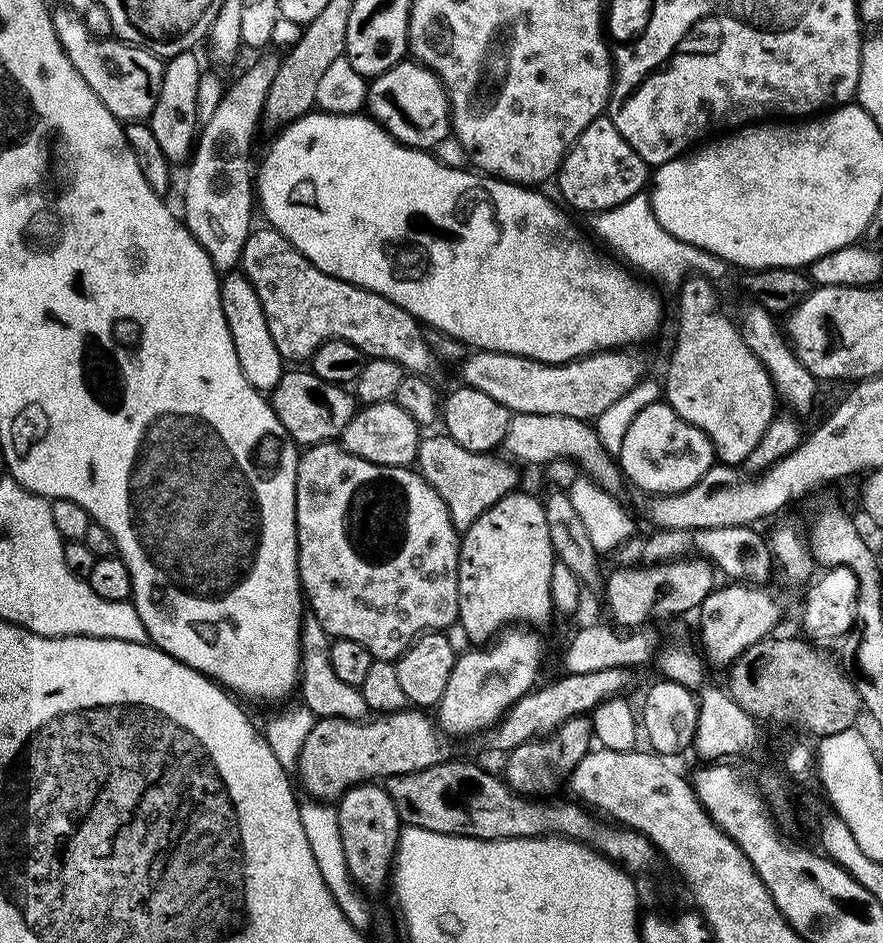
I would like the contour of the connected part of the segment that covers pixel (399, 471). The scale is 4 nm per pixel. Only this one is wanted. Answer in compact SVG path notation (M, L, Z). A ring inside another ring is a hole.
M338 442L305 447L299 453L296 462L296 541L302 595L311 615L316 616L318 622L322 622L322 630L326 630L329 637L358 642L358 646L366 646L366 650L370 650L370 654L375 659L395 662L415 642L417 636L422 636L425 632L444 632L457 623L460 614L458 610L458 562L460 561L458 533L446 510L446 502L442 502L438 490L434 490L434 486L426 483L419 471L408 466L399 468L366 462L366 458L358 458L350 454Z

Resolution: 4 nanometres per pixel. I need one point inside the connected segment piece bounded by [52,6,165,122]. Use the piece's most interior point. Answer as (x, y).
(126, 78)

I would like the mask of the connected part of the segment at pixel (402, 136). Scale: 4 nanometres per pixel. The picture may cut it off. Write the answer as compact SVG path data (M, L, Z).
M411 58L399 60L381 76L371 77L368 85L366 112L372 119L377 120L399 144L404 144L407 148L434 150L438 146L438 142L442 142L452 130L452 111L443 82L438 78L436 72L431 72L425 64Z

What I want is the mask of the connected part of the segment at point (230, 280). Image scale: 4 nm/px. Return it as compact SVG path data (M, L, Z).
M233 270L221 279L220 297L231 341L234 342L235 353L238 354L239 365L242 366L251 385L260 391L270 392L281 380L286 370L286 362L283 356L278 354L278 348L270 337L265 312L262 310L257 291L241 271Z

